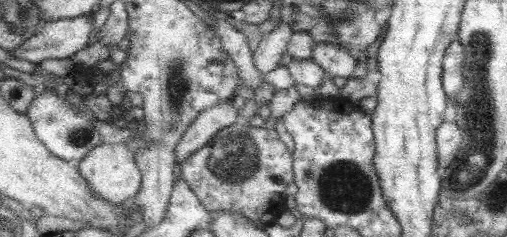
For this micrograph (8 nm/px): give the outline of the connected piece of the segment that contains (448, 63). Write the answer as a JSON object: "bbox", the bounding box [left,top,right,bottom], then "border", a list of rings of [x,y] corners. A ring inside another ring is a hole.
{"bbox":[441,40,463,104],"border":[[[451,40],[451,44],[447,44],[443,60],[441,60],[441,80],[443,80],[443,92],[447,96],[447,104],[455,102],[457,90],[461,90],[463,82],[463,46],[459,40]]]}

